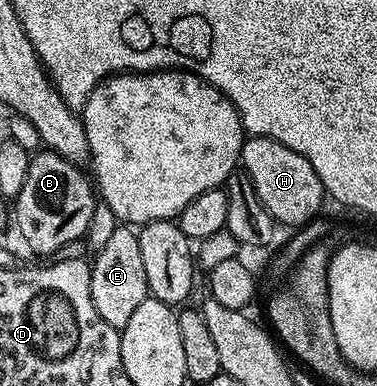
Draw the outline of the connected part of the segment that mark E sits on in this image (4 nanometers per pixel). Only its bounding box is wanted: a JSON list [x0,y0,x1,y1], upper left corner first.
[89,226,150,330]

